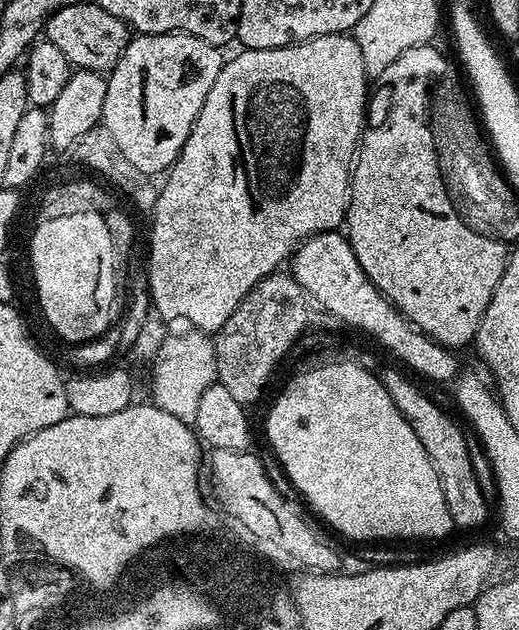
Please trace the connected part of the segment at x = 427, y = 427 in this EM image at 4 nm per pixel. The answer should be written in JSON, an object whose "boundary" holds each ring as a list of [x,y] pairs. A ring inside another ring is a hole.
{"boundary":[[[398,367],[395,368],[378,369],[379,381],[385,390],[389,390],[397,410],[401,410],[409,426],[413,426],[413,434],[421,438],[421,446],[425,446],[439,475],[452,525],[456,529],[481,527],[487,520],[487,500],[483,497],[483,488],[479,485],[479,476],[475,473],[475,464],[471,461],[471,452],[467,449],[467,440],[462,430],[417,385],[410,384]]]}

